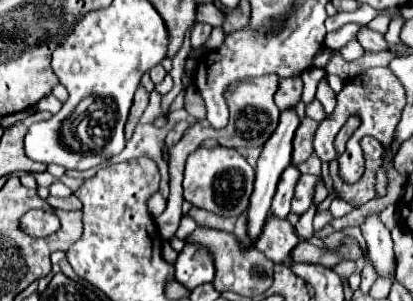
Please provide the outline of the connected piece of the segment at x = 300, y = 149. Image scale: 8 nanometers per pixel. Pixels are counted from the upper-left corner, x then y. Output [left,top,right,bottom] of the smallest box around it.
[292,118,318,166]

